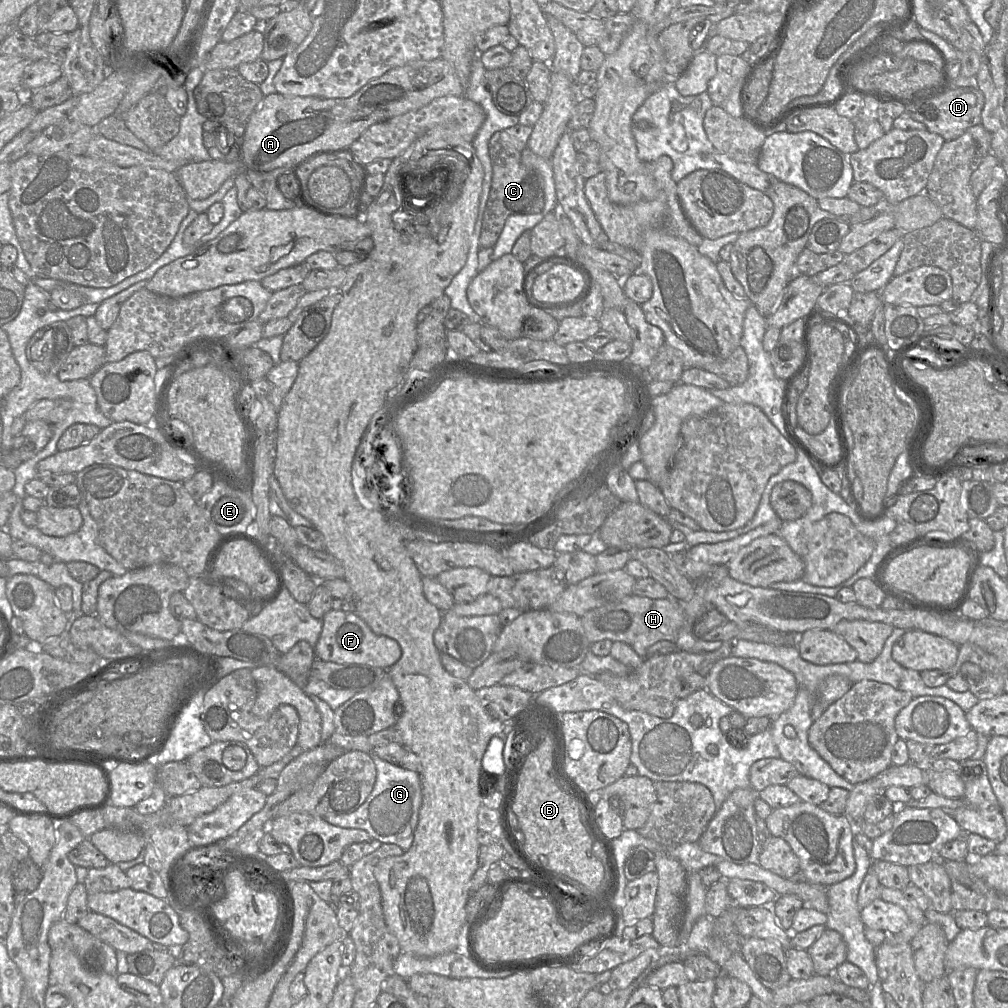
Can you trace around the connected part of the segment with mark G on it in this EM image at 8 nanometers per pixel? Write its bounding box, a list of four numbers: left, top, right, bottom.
[325,732,422,852]

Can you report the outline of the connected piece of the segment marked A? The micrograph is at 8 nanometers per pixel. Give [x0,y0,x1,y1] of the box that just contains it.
[175,58,465,200]

